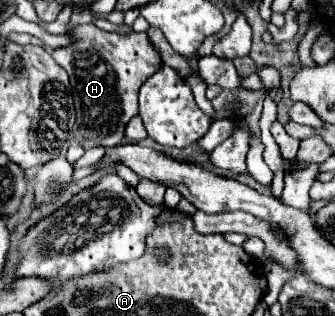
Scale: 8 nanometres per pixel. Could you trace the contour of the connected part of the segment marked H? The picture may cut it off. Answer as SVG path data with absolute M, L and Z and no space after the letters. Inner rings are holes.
M84 24L76 26L72 34L76 36L76 42L66 48L52 50L52 56L70 76L76 104L76 120L80 124L82 136L92 144L108 148L118 146L122 142L126 124L138 114L140 84L144 84L144 80L152 76L152 72L156 72L162 66L162 62L174 66L182 76L194 74L188 60L172 50L172 46L160 30L148 30L148 34L118 34L104 32L94 24ZM152 44L160 50L160 54Z

